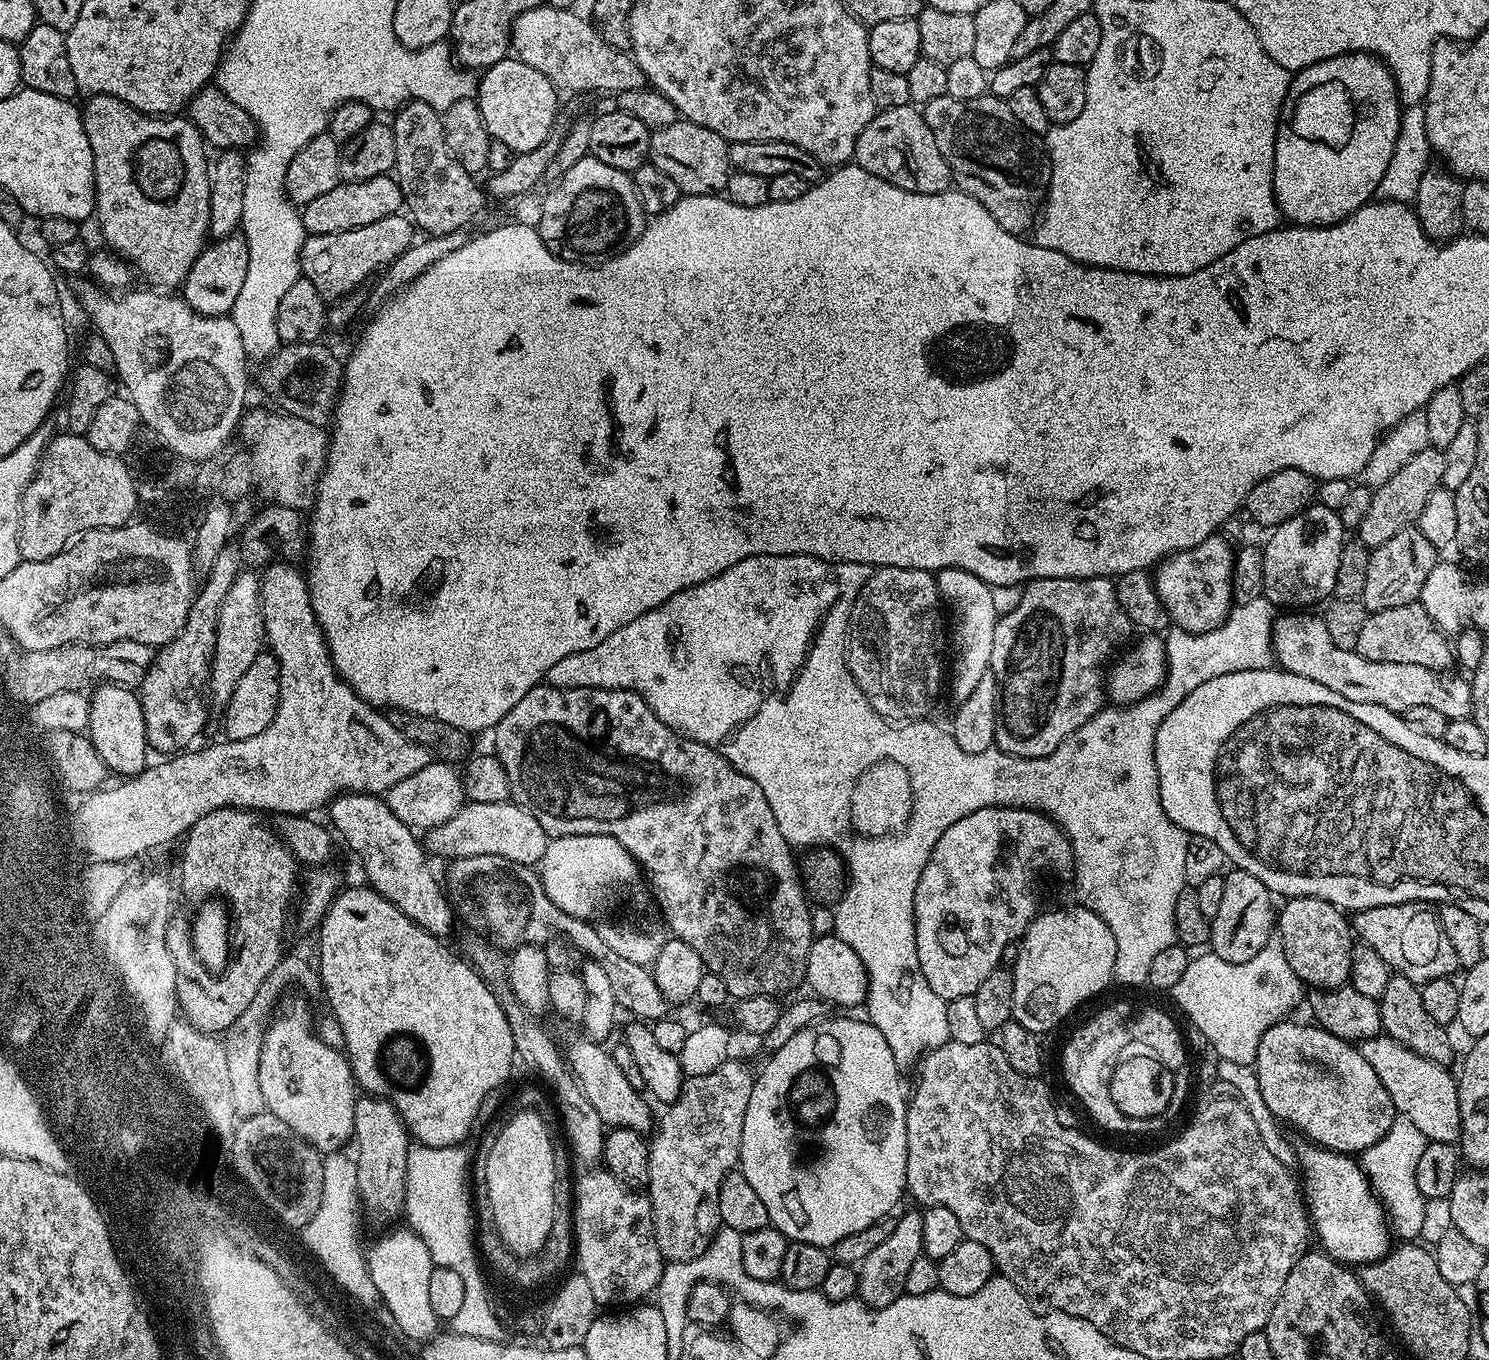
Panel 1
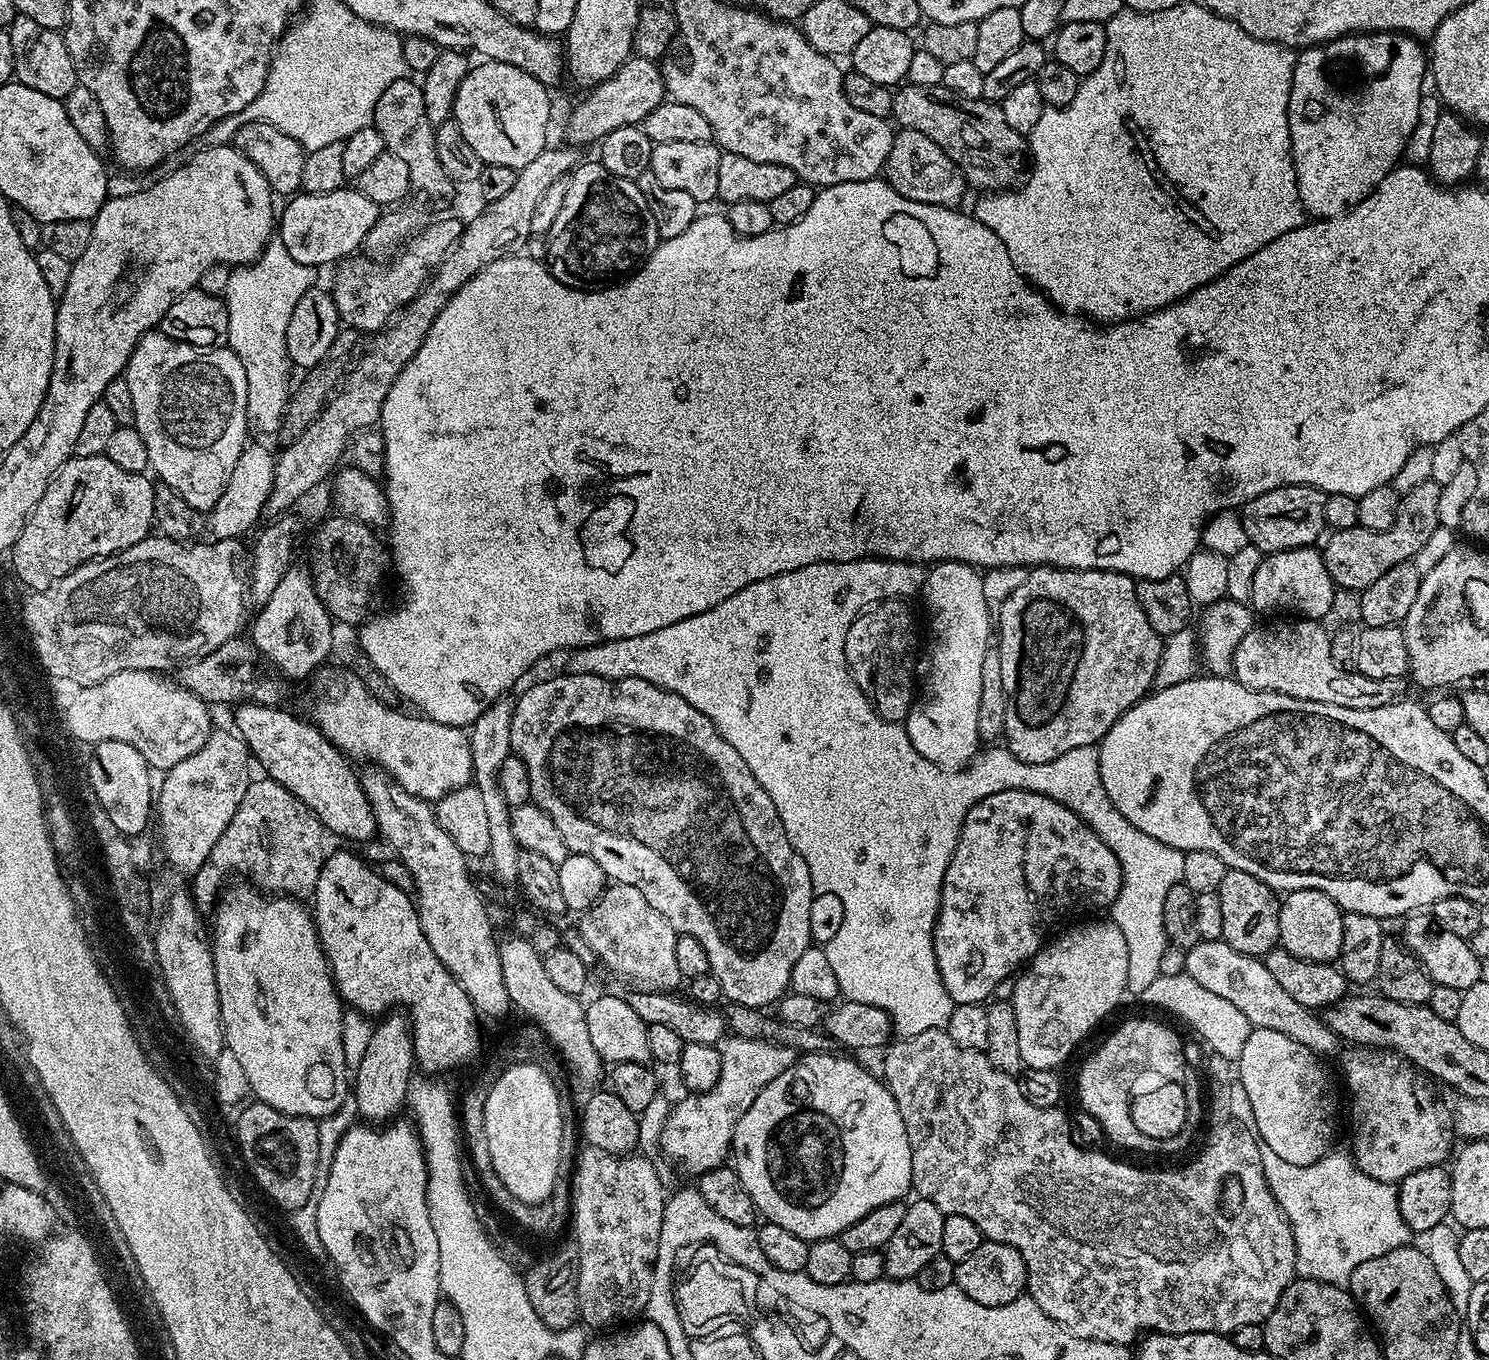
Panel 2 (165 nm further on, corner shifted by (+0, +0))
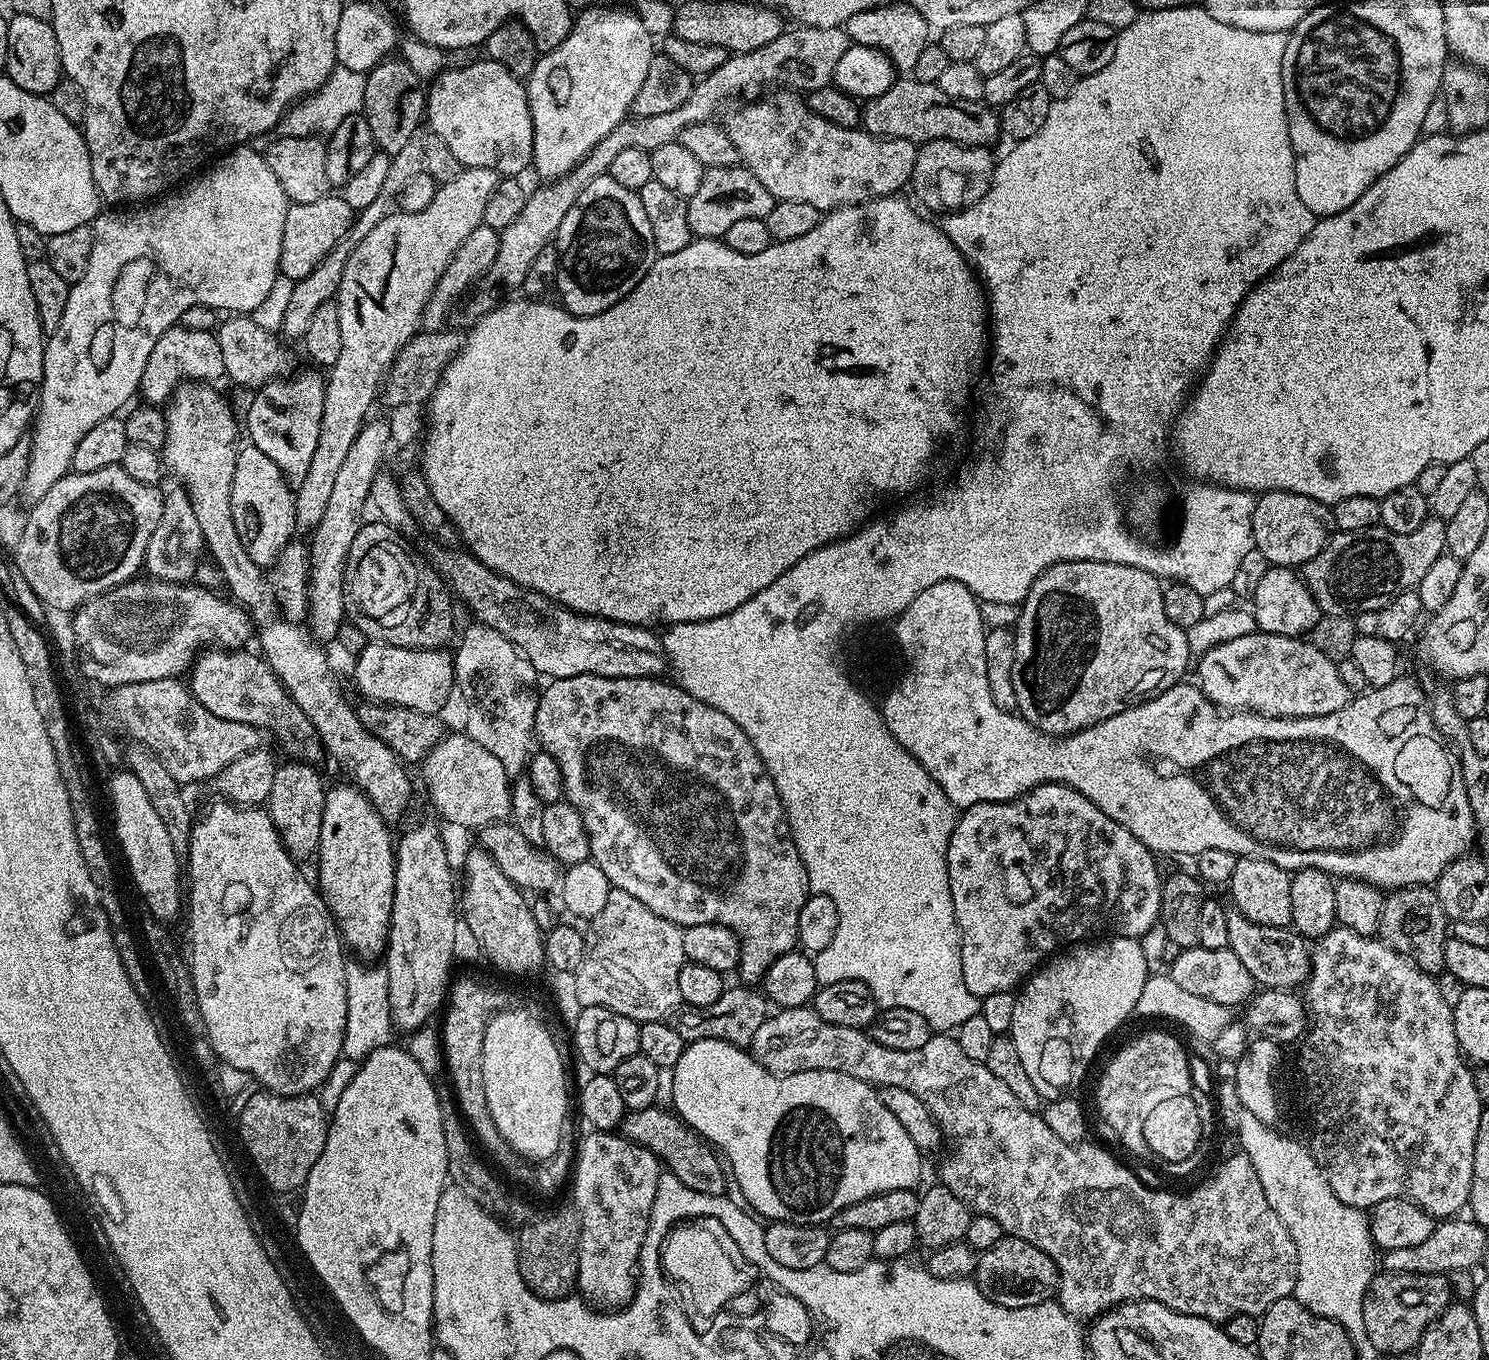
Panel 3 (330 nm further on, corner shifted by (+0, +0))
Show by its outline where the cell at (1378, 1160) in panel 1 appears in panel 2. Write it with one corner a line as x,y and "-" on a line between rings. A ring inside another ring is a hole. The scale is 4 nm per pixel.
1260,1146
1266,1182
1278,1206
1284,1211
1284,1217
1292,1223
1297,1277
1344,1286
1350,1274
1354,1274
1362,1262
1370,1262
1370,1258
1378,1258
1390,1250
1409,1247
1413,1243
1414,1234
1398,1210
1396,1188
1370,1178
1370,1174
1362,1171
1347,1151
1336,1151
1329,1151
1327,1156
1310,1166
1290,1166
1290,1162
1282,1162
1282,1158
1278,1158
1270,1146

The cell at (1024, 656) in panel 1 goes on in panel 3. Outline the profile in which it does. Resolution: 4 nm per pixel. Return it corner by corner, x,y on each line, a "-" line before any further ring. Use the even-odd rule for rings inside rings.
1075,560
1065,564
1055,564
1046,569
1030,586
1028,596
1019,605
1020,617
1014,623
1016,649
1014,650
1014,694
1019,715
1028,720
1035,728
1042,730
1047,736
1068,736
1071,732
1080,732
1083,728
1094,726
1114,714
1132,708
1143,700
1156,696
1160,692
1170,690
1185,679
1184,671
1188,668
1190,653
1187,646
1187,634
1166,614
1163,601
1165,585
1160,577
1146,570
1138,570
1138,566
1122,566
1118,562
1090,562

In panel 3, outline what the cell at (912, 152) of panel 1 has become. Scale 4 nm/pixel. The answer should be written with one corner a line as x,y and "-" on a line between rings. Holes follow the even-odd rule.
926,140
916,150
916,161
910,181
911,191
916,191
917,198
930,211
940,212
939,214
960,212
964,208
974,206
974,202
978,202
978,198
982,198
992,185
992,175
996,169
996,160
994,155
992,156
992,151
991,147
971,148
953,140

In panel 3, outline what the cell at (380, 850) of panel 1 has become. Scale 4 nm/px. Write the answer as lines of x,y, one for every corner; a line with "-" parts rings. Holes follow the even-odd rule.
201,651
190,669
190,687
194,698
198,698
198,702
202,702
206,710
210,710
210,714
218,714
218,718
253,724
255,728
268,734
273,732
284,743
289,757
316,762
322,756
322,745
310,718
302,714
302,706
294,702
294,698
273,674
268,663
255,651
248,651

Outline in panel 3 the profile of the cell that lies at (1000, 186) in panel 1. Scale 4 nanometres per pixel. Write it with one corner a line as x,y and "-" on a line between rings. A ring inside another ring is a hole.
900,78
896,83
890,86
890,90
886,90
886,94
878,94
878,98
873,100
865,100
862,104
862,127
865,132
871,136
879,136
881,140
889,140
890,138
902,138
904,140
911,140
913,144
919,146
926,140
953,140
959,144
965,144
971,148
987,148
995,145
996,139
1001,139
1002,133
1000,130
999,115
989,105
983,102
962,102
958,98
950,98
950,94
942,94
942,90
937,84
927,84
926,82
918,82
915,78

